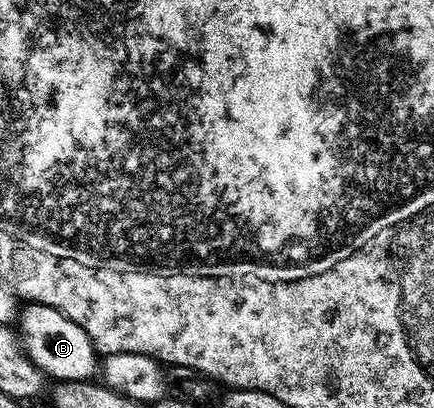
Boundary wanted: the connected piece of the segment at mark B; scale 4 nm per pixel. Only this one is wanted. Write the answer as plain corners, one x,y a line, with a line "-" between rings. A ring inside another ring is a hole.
26,305
19,316
19,337
26,353
42,373
50,379
63,382
88,382
99,370
99,351
93,347
93,341
75,324
67,320
63,312
50,306

